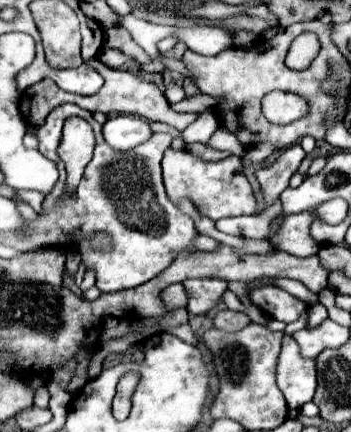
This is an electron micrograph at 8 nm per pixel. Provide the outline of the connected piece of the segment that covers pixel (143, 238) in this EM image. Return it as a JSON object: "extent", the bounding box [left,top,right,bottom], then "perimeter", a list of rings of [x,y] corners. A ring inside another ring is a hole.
{"extent":[27,105,197,293],"perimeter":[[[61,105],[55,111],[51,111],[45,119],[43,125],[35,127],[27,123],[27,133],[33,133],[37,137],[39,143],[59,143],[61,141],[61,127],[63,127],[63,119],[67,115],[81,115],[81,117],[91,117],[91,125],[95,131],[95,153],[93,159],[89,161],[89,165],[85,167],[79,191],[67,199],[63,203],[63,207],[57,207],[57,191],[53,191],[55,195],[49,197],[47,203],[43,203],[41,213],[35,219],[35,237],[27,239],[27,251],[33,249],[43,249],[43,247],[69,247],[79,251],[81,261],[85,265],[85,269],[93,269],[95,277],[97,277],[97,287],[103,293],[111,293],[111,291],[123,291],[123,289],[133,289],[139,287],[147,281],[151,281],[153,277],[157,277],[169,263],[171,259],[175,259],[175,255],[183,253],[183,251],[197,251],[191,247],[191,239],[197,235],[193,219],[185,213],[181,213],[165,195],[163,189],[163,181],[161,181],[161,159],[163,159],[163,151],[171,145],[171,135],[169,133],[153,133],[149,141],[137,145],[131,151],[115,151],[111,149],[103,135],[101,135],[101,125],[93,119],[93,115],[77,105]],[[93,233],[107,233],[111,237],[109,243],[109,251],[101,251],[101,249],[93,249],[89,245],[89,235]]]}

